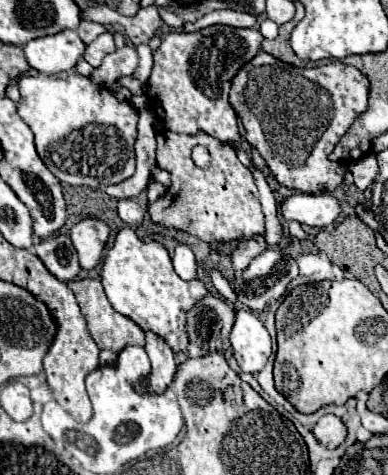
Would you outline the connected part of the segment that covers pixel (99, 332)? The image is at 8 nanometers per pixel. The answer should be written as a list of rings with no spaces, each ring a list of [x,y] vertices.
[[[72,279],[70,287],[76,295],[76,301],[80,303],[82,315],[88,321],[90,335],[100,349],[110,349],[114,353],[120,353],[128,345],[144,345],[144,331],[132,319],[128,319],[112,309],[112,305],[108,303],[108,299],[104,295],[102,283],[98,279]]]

